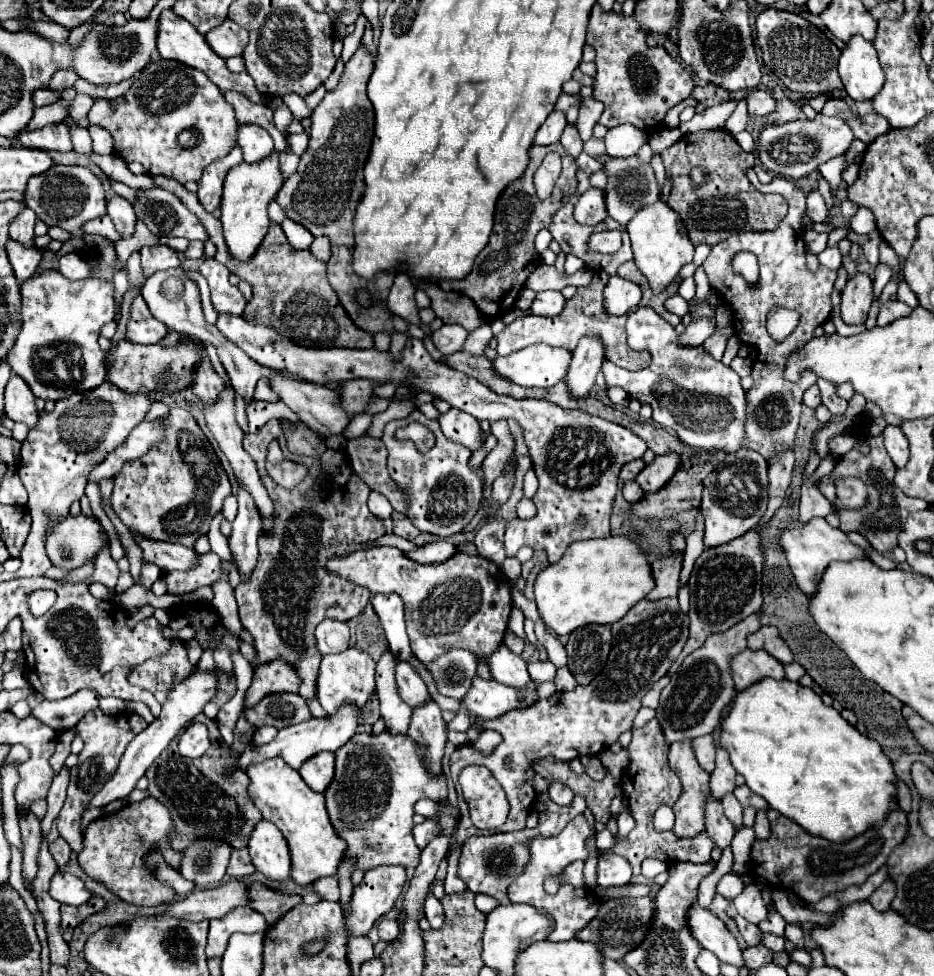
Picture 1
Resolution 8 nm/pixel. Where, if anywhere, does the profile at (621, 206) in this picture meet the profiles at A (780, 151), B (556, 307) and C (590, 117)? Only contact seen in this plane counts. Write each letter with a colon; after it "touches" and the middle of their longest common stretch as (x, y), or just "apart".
A: apart
B: apart
C: apart

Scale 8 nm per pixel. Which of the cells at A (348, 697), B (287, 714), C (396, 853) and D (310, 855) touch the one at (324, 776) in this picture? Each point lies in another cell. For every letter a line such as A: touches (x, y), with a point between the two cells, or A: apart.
A: apart
B: apart
C: touches (333, 775)
D: touches (307, 785)

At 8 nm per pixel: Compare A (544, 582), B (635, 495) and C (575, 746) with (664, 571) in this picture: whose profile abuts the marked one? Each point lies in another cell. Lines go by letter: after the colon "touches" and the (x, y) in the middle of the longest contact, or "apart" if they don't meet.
A: touches (654, 581)
B: apart
C: touches (661, 599)

